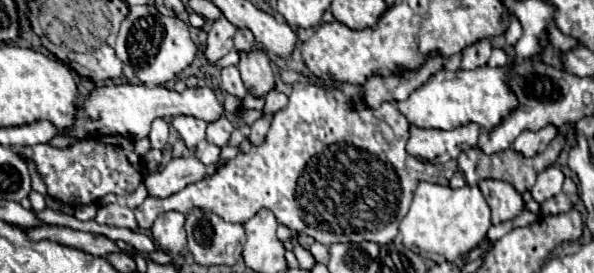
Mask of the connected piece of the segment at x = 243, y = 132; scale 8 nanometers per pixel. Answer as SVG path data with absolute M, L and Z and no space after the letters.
M243 125L233 131L228 144L231 146L238 146L240 143L247 140L249 135L250 127L248 125Z

